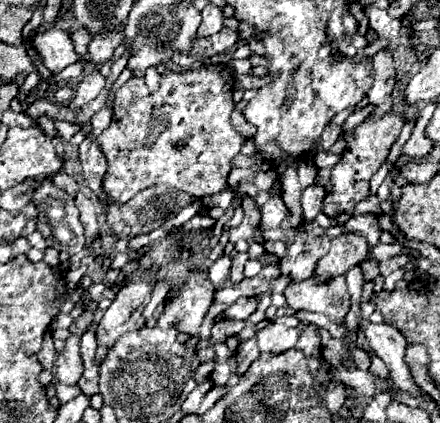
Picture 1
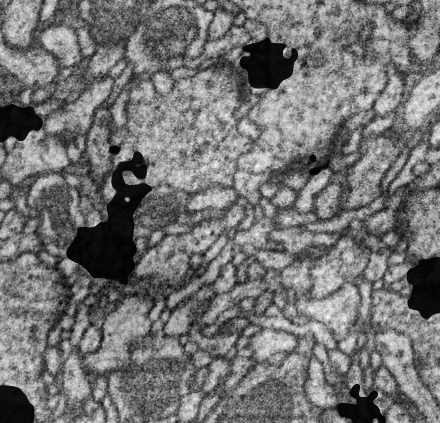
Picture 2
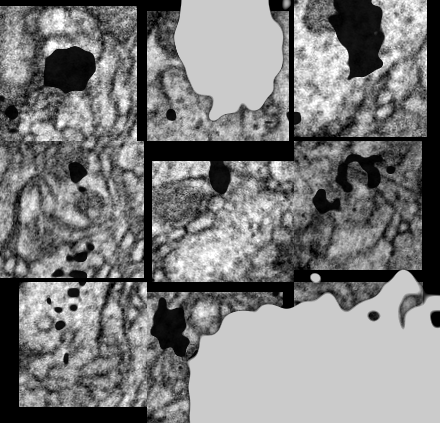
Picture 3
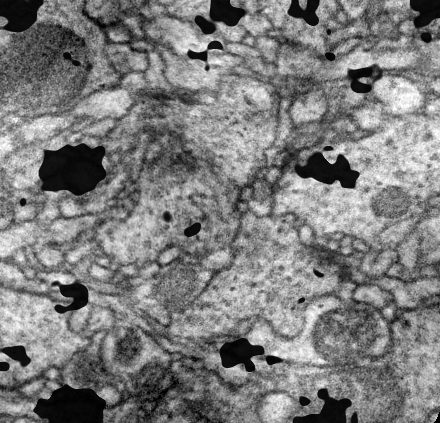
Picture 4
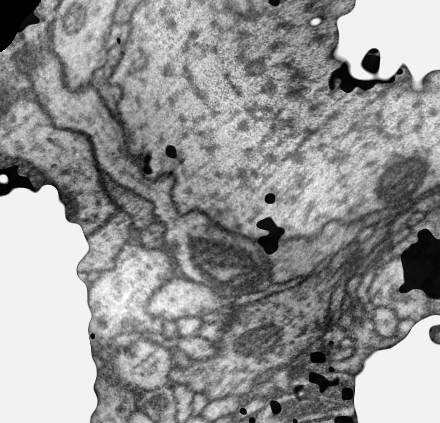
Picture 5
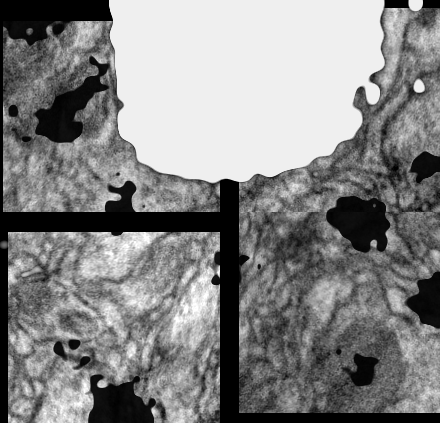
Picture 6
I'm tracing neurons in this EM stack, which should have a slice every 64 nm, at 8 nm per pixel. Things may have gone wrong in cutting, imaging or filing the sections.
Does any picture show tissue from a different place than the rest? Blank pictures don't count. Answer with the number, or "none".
5

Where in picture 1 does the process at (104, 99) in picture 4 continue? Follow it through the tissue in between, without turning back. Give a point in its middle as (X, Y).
(276, 338)

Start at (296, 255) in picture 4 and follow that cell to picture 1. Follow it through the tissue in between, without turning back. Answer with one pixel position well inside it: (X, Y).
(182, 136)

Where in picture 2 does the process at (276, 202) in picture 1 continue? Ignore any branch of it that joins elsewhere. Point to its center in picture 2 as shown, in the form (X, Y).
(288, 218)

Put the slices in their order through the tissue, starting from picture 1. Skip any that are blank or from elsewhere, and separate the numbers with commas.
1, 2, 6, 3, 4

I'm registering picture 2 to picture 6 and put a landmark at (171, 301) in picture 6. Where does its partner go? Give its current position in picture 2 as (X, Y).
(142, 244)

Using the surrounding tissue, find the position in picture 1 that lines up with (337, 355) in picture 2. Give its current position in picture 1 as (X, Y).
(333, 351)

